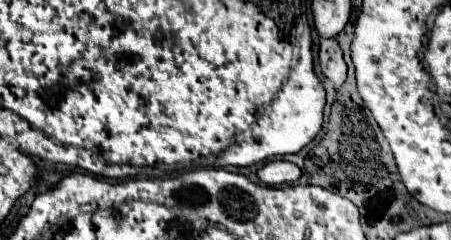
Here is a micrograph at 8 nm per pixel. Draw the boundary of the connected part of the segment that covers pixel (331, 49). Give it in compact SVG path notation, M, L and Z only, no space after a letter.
M334 38L320 40L320 70L322 74L332 80L334 88L338 90L346 80L346 64L342 58L342 50Z

